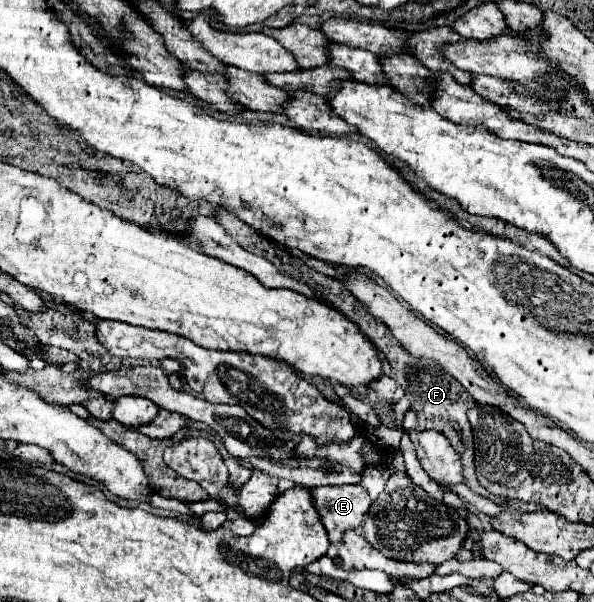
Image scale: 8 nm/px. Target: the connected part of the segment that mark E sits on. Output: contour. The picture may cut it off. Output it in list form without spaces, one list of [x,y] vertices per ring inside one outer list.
[[[359,484],[319,486],[311,488],[309,492],[331,544],[343,542],[345,530],[355,530],[363,526],[363,518],[371,508],[371,498],[367,496],[367,490]]]

